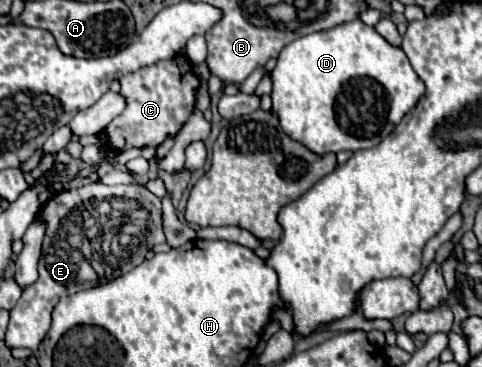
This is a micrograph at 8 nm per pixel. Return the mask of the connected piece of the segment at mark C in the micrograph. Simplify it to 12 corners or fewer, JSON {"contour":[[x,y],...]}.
{"contour":[[177,55],[121,75],[125,111],[101,151],[157,147],[195,109],[201,85]]}

